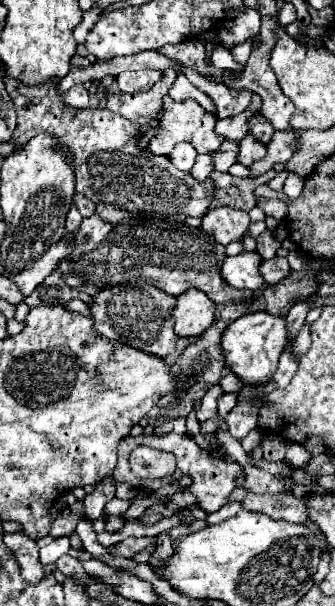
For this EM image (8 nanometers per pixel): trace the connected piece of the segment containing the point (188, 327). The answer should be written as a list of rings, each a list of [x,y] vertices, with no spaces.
[[[186,290],[178,296],[174,316],[174,330],[178,336],[200,336],[212,322],[216,304],[202,290]]]

